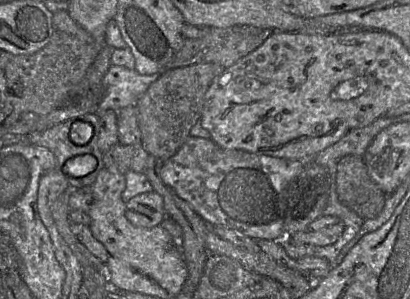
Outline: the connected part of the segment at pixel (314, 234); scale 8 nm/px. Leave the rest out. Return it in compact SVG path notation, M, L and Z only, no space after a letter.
M323 215L311 222L305 229L287 235L285 240L294 244L327 246L334 244L343 231L344 222L341 218Z

